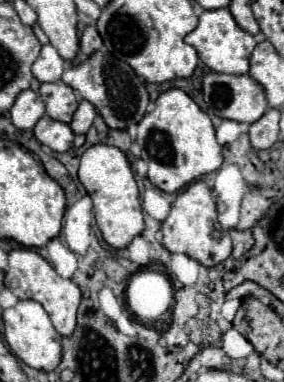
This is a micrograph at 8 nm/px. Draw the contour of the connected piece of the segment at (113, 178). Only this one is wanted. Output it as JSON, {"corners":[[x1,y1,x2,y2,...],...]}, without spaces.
{"corners":[[95,144,81,156,79,180,93,200,93,213,105,242,113,248,125,248,137,234,143,232,143,210,139,190,127,156,117,146]]}

